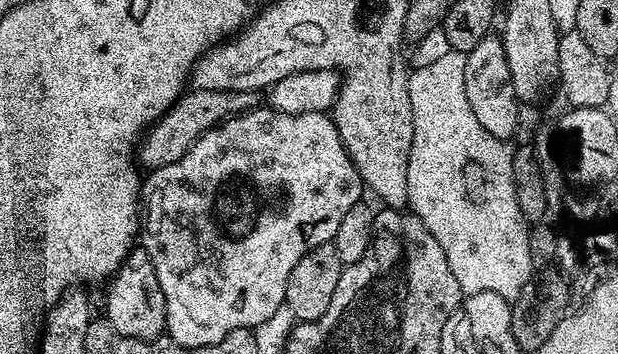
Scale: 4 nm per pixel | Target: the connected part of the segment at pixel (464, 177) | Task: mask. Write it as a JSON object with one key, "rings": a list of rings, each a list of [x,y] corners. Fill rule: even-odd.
{"rings":[[[445,52],[408,77],[414,124],[408,205],[444,247],[463,294],[492,291],[513,299],[532,276],[532,233],[516,203],[512,179],[514,149],[509,140],[492,135],[476,119],[464,91],[466,54]]]}

